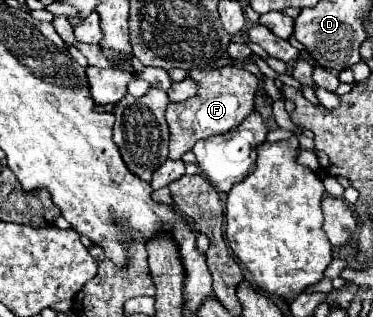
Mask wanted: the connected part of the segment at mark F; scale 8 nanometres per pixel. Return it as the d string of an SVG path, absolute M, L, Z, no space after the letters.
M222 67L192 71L188 77L200 83L200 91L182 103L168 103L166 119L170 127L170 159L180 159L184 153L192 151L194 143L200 139L208 139L238 127L238 123L242 123L242 119L254 111L254 93L258 87L258 77L254 73L240 67Z

